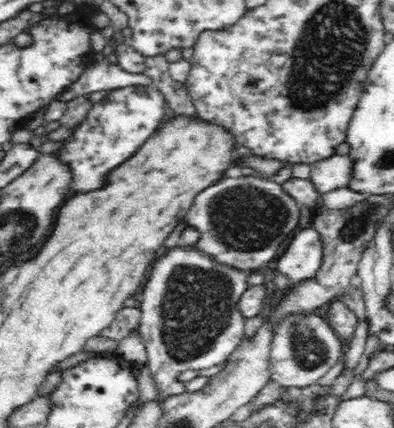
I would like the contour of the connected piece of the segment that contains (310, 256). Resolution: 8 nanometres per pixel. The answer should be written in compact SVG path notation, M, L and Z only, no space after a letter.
M303 228L297 232L289 248L275 262L277 271L291 283L305 283L317 278L324 260L321 235L313 228Z

